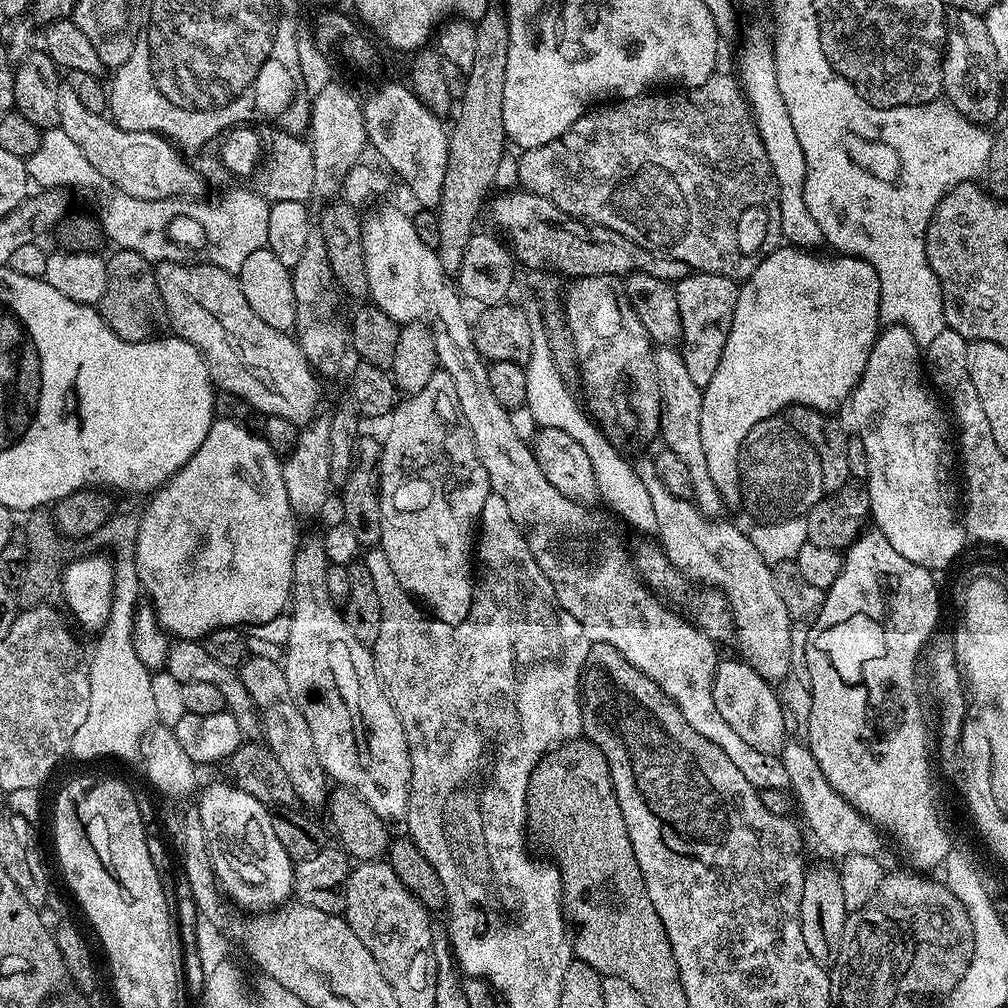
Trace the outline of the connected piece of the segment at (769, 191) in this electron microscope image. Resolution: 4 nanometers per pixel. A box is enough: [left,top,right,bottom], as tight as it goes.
[516,74,781,282]

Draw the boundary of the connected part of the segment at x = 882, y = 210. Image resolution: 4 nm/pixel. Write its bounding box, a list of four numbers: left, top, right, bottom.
[775,40,993,346]

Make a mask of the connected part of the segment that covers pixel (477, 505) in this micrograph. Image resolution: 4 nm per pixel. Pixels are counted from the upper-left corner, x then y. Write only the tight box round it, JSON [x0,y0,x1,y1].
[379,370,489,624]

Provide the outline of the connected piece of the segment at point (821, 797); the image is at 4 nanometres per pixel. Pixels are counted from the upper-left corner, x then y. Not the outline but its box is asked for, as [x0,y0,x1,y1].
[778,743,881,858]

